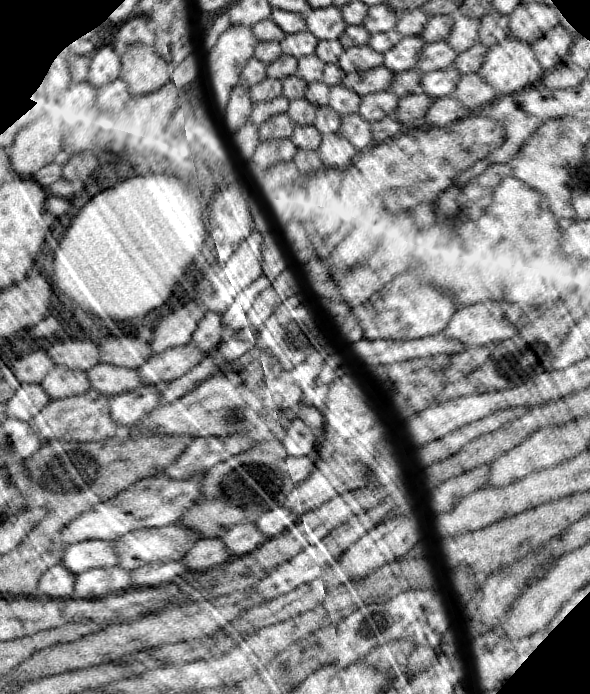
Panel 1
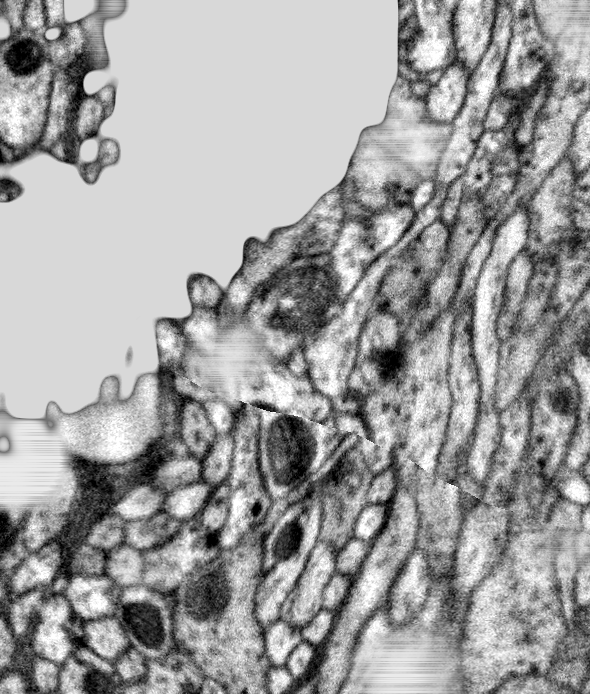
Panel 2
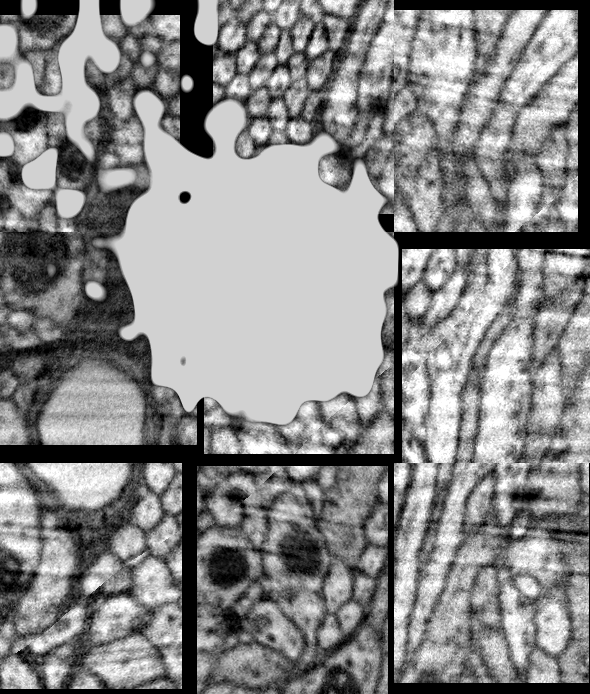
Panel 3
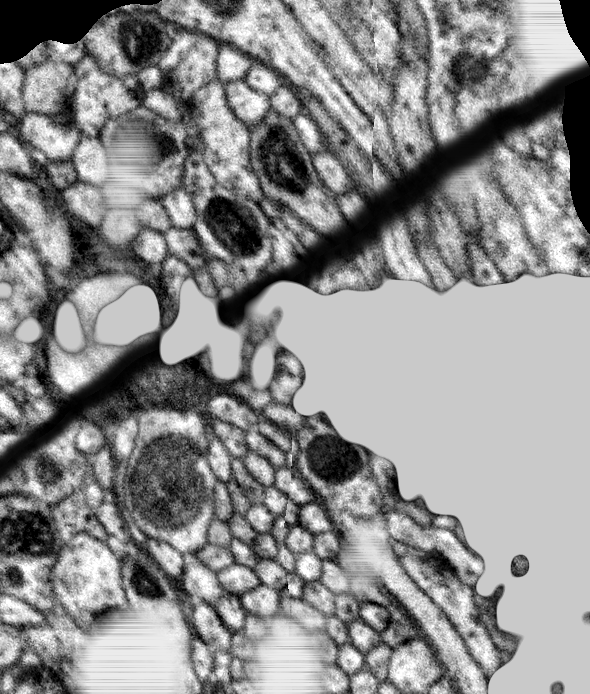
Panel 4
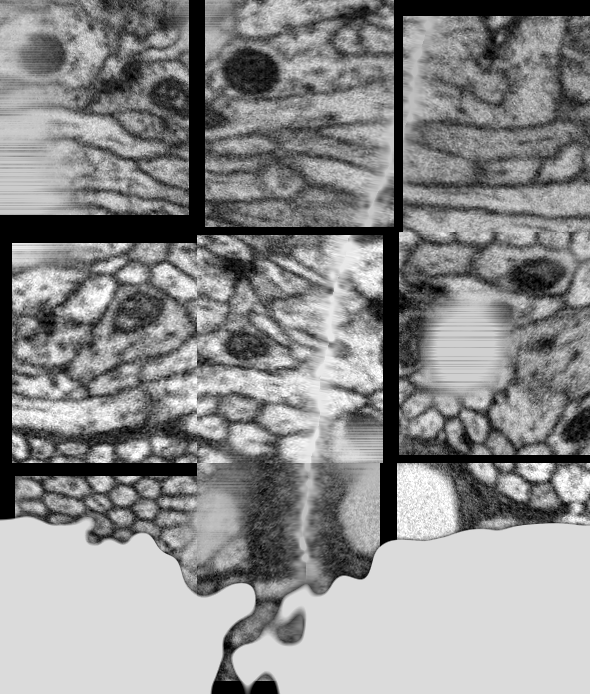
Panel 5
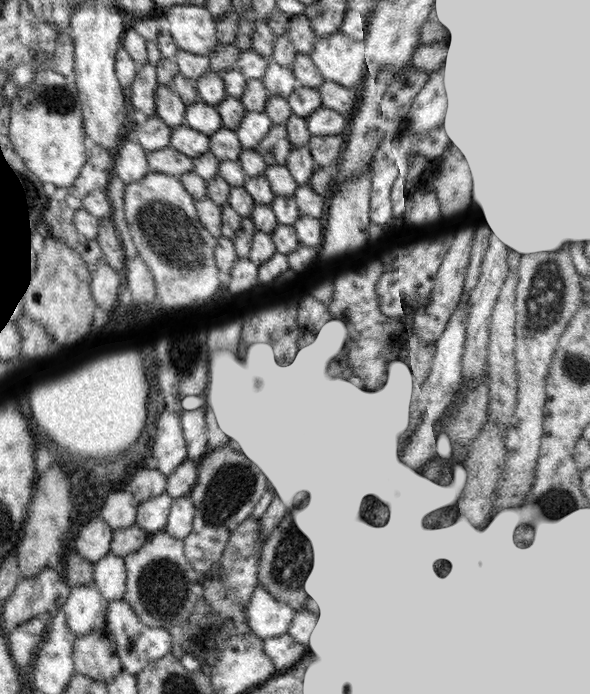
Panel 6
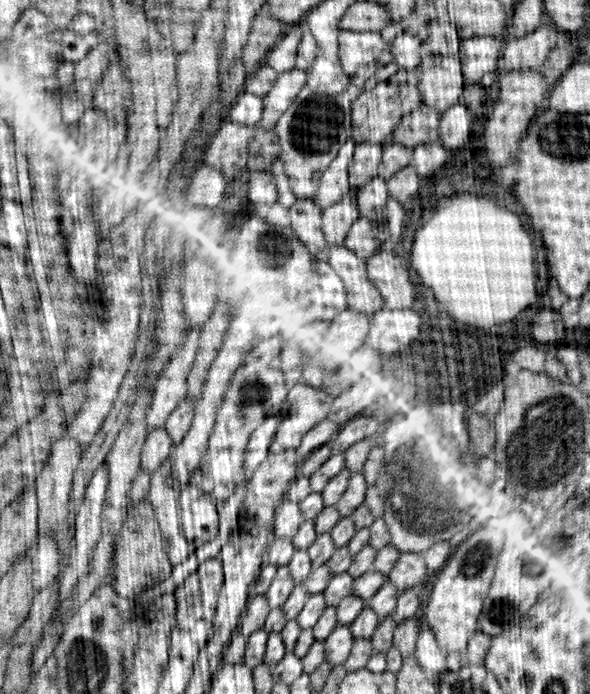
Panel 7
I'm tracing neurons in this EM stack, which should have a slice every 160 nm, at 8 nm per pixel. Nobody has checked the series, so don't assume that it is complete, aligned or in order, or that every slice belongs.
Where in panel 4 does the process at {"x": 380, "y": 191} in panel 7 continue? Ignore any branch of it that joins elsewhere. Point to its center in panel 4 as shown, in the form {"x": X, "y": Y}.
{"x": 180, "y": 241}

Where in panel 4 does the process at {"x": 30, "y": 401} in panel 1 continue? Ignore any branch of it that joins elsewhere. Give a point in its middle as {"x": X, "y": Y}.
{"x": 91, "y": 159}

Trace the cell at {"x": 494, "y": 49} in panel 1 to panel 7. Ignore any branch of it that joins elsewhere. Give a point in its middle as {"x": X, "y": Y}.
{"x": 232, "y": 693}

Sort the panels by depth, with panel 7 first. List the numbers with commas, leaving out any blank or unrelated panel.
7, 3, 4, 6, 5, 2, 1

